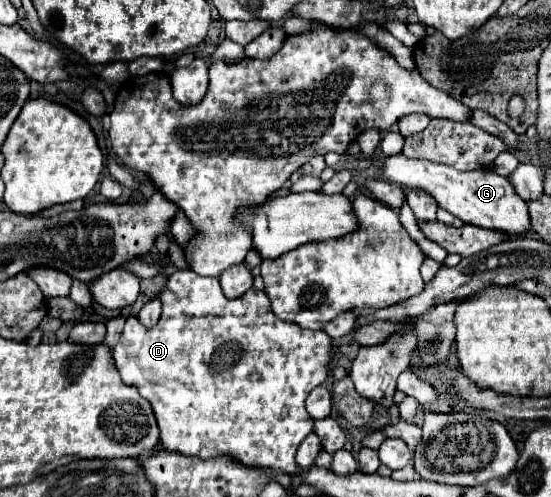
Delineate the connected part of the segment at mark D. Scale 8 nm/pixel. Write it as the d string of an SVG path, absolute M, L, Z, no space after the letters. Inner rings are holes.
M182 269L182 271L176 271L174 275L170 275L160 294L162 313L156 327L148 329L140 323L137 316L130 315L126 319L118 345L112 349L122 381L134 383L138 387L140 395L150 401L150 405L156 413L158 427L160 427L160 443L170 451L180 451L184 455L196 455L200 459L210 459L210 457L228 453L248 465L264 465L264 467L280 469L284 473L296 473L296 469L298 469L298 465L294 461L296 447L302 443L304 435L312 433L312 417L306 413L304 401L306 401L308 393L316 385L320 385L328 375L328 365L332 361L332 339L324 331L312 331L312 329L304 329L296 323L276 319L270 309L270 299L264 291L250 289L246 295L242 295L238 299L228 299L228 297L224 297L224 293L220 289L218 279L204 279L200 275L192 275L192 271L188 271L188 269Z

